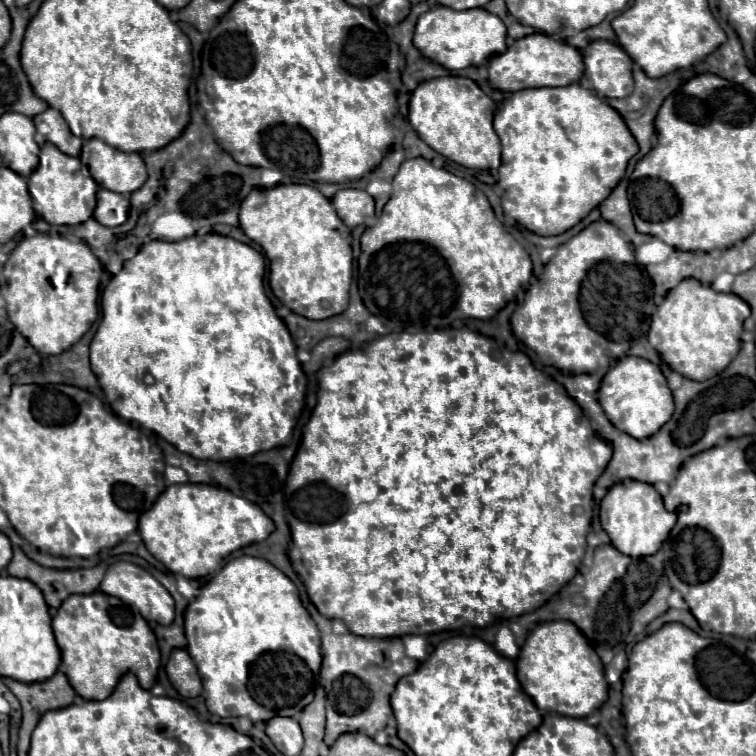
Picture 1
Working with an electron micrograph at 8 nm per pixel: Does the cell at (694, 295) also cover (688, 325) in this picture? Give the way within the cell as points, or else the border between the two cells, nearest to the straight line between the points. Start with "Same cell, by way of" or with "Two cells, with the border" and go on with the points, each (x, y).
Same cell, by way of (696, 311)

